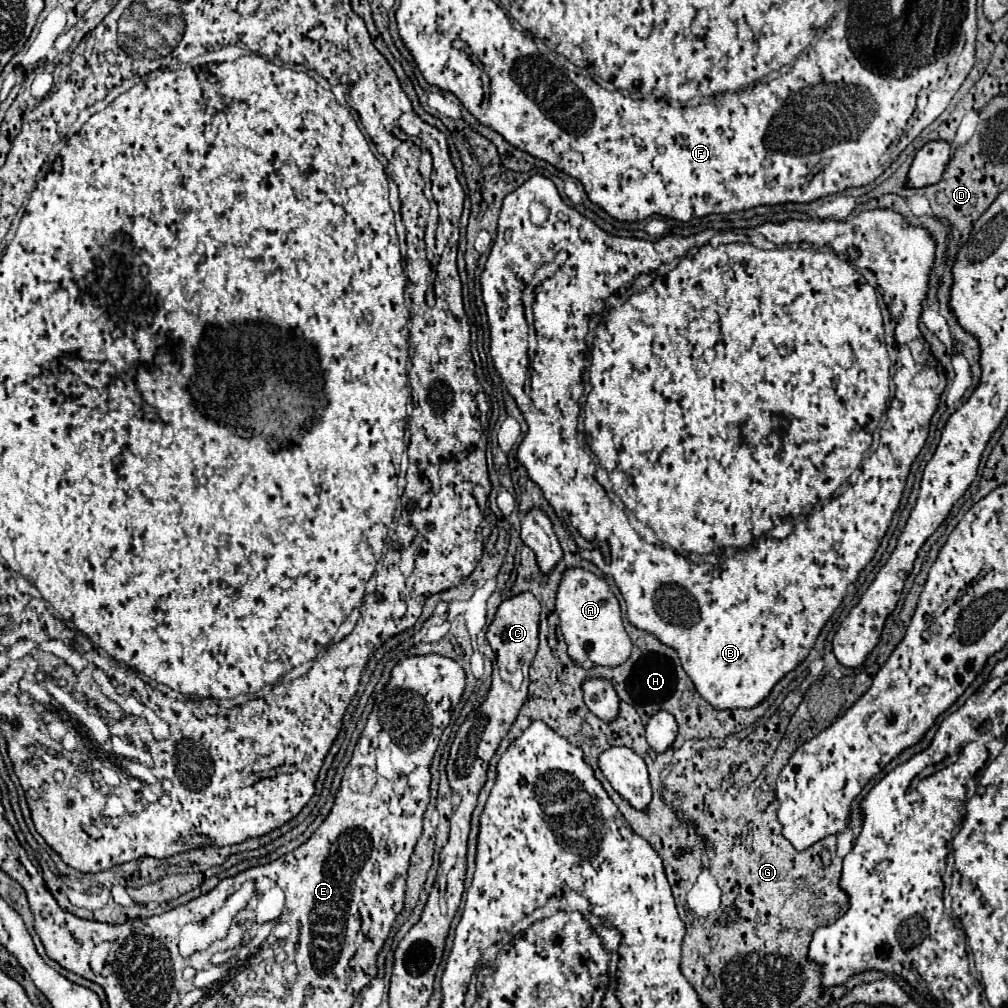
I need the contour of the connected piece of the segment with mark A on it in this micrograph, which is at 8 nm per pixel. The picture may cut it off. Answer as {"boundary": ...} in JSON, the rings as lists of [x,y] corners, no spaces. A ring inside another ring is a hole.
{"boundary":[[[568,568],[568,572],[562,574],[556,592],[556,612],[560,616],[560,628],[568,642],[568,654],[572,660],[578,664],[592,660],[600,666],[618,666],[628,660],[632,642],[622,624],[620,602],[604,578],[584,568]]]}

